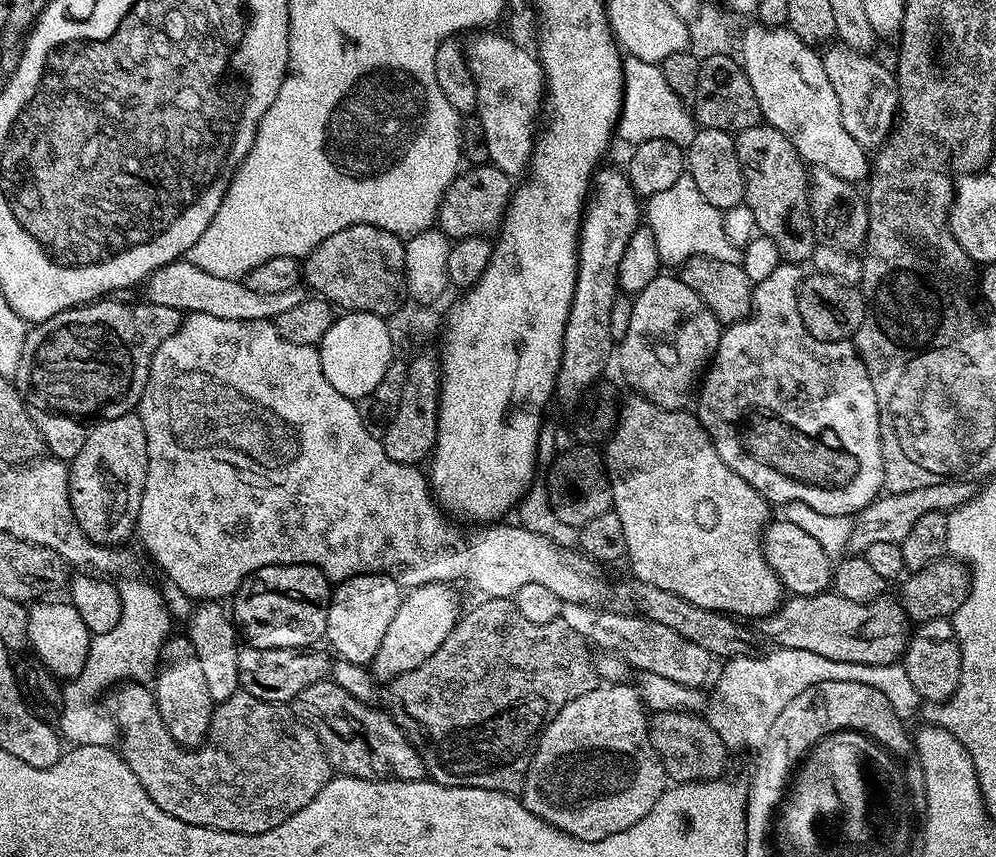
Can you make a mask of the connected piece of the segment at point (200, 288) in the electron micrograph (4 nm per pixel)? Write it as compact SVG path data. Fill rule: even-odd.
M186 258L175 260L153 272L143 285L147 303L158 306L170 306L182 314L201 312L202 314L214 314L214 318L226 318L227 320L242 320L252 322L254 320L271 320L275 322L279 316L286 314L293 306L298 306L306 298L303 287L297 286L290 290L274 290L274 294L266 294L262 290L250 290L243 279L231 280L230 278L218 278L218 274L206 274L206 270L198 270Z

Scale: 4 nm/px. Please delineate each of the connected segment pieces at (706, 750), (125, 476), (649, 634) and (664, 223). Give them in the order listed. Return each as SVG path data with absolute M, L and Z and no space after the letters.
M657 712L651 717L650 742L672 784L689 784L699 780L719 780L725 775L730 749L722 742L718 730L694 712Z
M130 411L118 418L102 420L92 425L86 442L82 442L82 450L78 450L78 454L70 461L68 493L78 526L82 526L85 534L96 544L124 546L128 539L133 539L136 519L142 506L142 490L146 486L147 469L148 443L146 430L142 426L142 418L139 414Z
M601 611L600 617L592 624L590 640L597 649L616 653L625 664L640 672L662 674L662 678L670 678L670 682L682 682L682 686L691 688L704 686L714 657L702 650L702 646L690 642L690 638L682 638L682 634L674 634L674 630L670 630L670 626L662 626L662 622L647 620L639 614L627 616L624 612L612 611Z
M684 175L667 190L647 197L646 226L654 234L658 242L658 254L661 265L679 266L692 256L705 256L722 262L737 262L742 252L734 241L728 237L724 229L725 213L719 208L710 206L702 194L698 194L698 186L694 186L694 178Z

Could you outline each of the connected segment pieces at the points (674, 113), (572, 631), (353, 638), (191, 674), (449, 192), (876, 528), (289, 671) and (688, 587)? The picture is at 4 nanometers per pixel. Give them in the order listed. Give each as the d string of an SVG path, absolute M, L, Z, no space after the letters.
M628 56L624 60L624 106L618 125L619 139L621 136L628 146L635 146L642 142L654 142L654 138L666 138L666 142L674 142L679 148L687 149L688 144L694 142L697 130L698 125L689 105L674 94L674 90L670 90L659 64Z
M484 598L479 602L477 608L469 612L467 609L461 615L450 638L422 666L414 666L414 670L406 670L406 674L391 681L387 707L409 740L419 741L420 728L424 731L424 741L419 741L418 747L433 782L447 788L458 786L516 794L524 787L534 745L548 721L562 706L597 688L594 652L585 633L583 636L574 625L567 624L567 619L539 624L518 614L515 599Z
M363 572L360 576L351 576L349 580L341 580L332 588L332 601L326 614L326 644L339 659L365 666L371 665L374 654L378 654L378 646L382 646L382 638L386 634L394 614L398 614L402 589L397 580L382 572Z
M172 634L165 640L160 651L154 683L156 683L156 688L154 687L156 709L170 738L174 738L174 742L178 742L184 748L197 748L203 744L208 738L214 703L209 687L206 686L198 655L187 635Z
M491 162L483 163L477 168L465 167L454 178L454 182L450 182L438 206L436 224L453 242L471 236L488 236L504 223L504 211L508 209L514 191L513 177L507 176Z
M925 482L918 488L911 488L908 492L881 495L856 513L848 548L853 553L862 554L874 542L894 542L900 545L906 538L906 534L910 534L910 526L914 526L914 522L918 522L922 514L931 512L947 514L952 509L965 504L973 494L973 485L968 482Z
M241 647L238 654L238 678L245 692L262 698L262 702L288 704L296 699L306 686L314 686L320 680L329 679L332 660L329 653L308 648L254 648Z
M639 394L631 398L633 400L623 401L620 420L616 423L612 435L608 437L602 452L604 462L608 465L608 481L612 487L612 508L618 514L618 518L622 518L622 534L626 534L626 564L632 567L631 575L641 584L658 586L658 590L670 590L670 594L678 594L678 598L686 598L686 602L694 606L731 614L736 618L745 618L744 616L759 618L775 612L782 603L782 595L780 596L782 585L764 557L762 533L770 523L770 515L768 516L770 505L764 495L754 490L750 482L742 482L742 478L738 478L738 474L734 474L734 470L730 470L730 466L726 466L726 462L718 458L718 450L714 450L714 442L691 411L659 408L658 405L651 404Z

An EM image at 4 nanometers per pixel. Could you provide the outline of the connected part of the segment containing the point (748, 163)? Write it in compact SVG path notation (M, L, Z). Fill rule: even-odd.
M763 122L755 124L750 130L735 133L738 162L744 171L744 204L756 223L756 232L770 238L778 246L781 257L789 264L803 265L811 261L812 252L816 249L816 232L812 228L812 212L808 209L810 191L810 172L803 160L794 150L790 138L782 130L772 128Z

